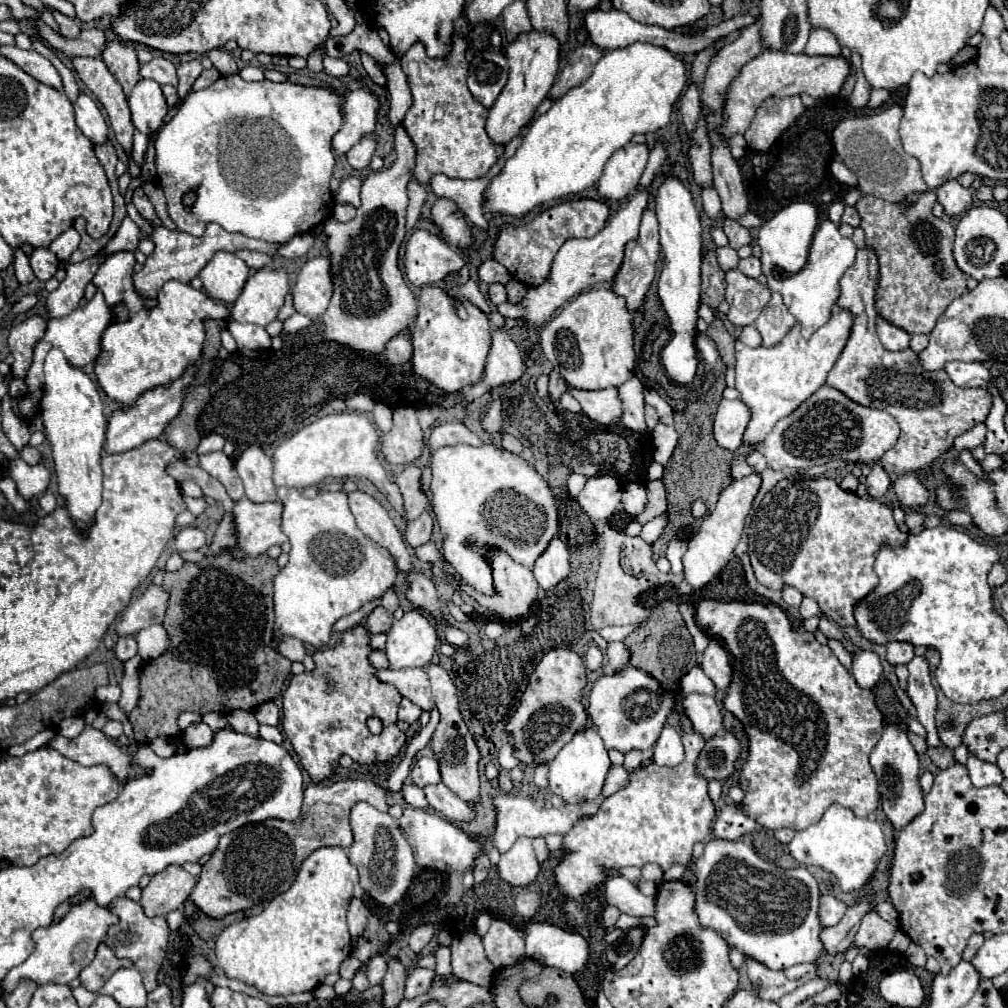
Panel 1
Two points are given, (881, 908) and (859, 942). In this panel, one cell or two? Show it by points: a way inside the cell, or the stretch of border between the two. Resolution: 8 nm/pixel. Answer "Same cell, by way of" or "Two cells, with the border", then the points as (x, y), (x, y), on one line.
Two cells, with the border (873, 908), (882, 919), (899, 926)

